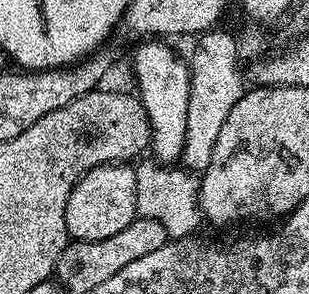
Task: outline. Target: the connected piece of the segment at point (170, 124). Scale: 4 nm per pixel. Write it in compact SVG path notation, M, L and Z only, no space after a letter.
M149 41L133 55L133 71L141 80L135 88L149 124L153 127L152 142L157 147L156 158L161 161L174 161L181 158L181 146L187 133L187 97L189 96L189 64L180 59L165 41Z

